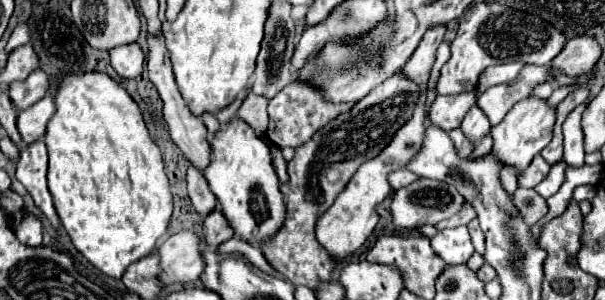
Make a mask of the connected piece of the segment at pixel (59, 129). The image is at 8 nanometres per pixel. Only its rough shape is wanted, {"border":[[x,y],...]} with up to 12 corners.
{"border":[[67,74],[49,190],[101,272],[157,248],[173,198],[123,86]]}

